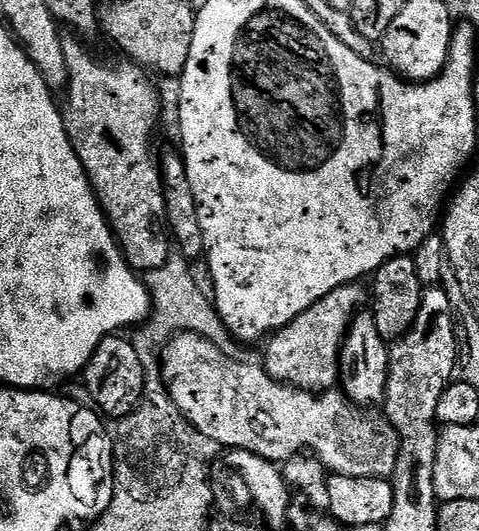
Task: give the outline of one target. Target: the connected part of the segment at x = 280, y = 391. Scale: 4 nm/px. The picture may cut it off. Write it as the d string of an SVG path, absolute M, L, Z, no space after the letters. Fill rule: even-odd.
M178 333L166 342L161 354L162 380L172 403L208 439L227 450L247 449L275 463L285 463L292 457L309 451L317 457L331 474L340 477L393 478L398 470L398 457L402 454L402 439L392 423L381 412L351 401L341 388L325 393L309 393L294 385L272 379L261 364L249 365L237 361L234 355L220 351L208 339L195 333Z

